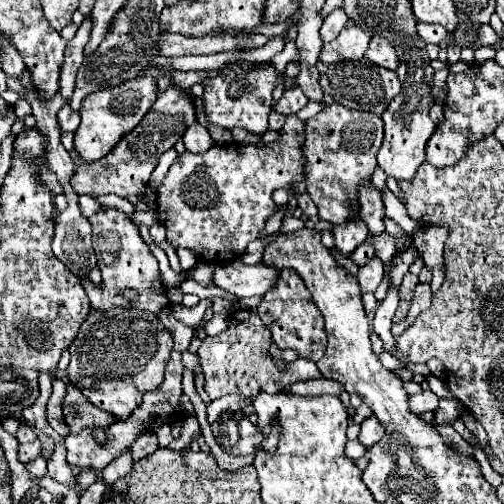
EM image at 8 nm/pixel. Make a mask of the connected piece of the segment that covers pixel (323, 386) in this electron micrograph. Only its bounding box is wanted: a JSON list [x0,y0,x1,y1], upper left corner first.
[289,377,343,397]

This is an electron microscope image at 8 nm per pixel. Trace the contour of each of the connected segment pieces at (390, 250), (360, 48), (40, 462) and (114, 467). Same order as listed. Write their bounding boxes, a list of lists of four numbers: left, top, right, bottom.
[[371,233,397,263],[321,27,369,65],[25,457,47,479],[102,449,134,487]]

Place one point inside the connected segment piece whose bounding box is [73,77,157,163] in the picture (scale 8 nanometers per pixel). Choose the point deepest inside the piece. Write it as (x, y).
(106, 116)

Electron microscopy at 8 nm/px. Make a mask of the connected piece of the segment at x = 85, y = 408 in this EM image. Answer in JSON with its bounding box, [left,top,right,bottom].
[63,383,113,443]

